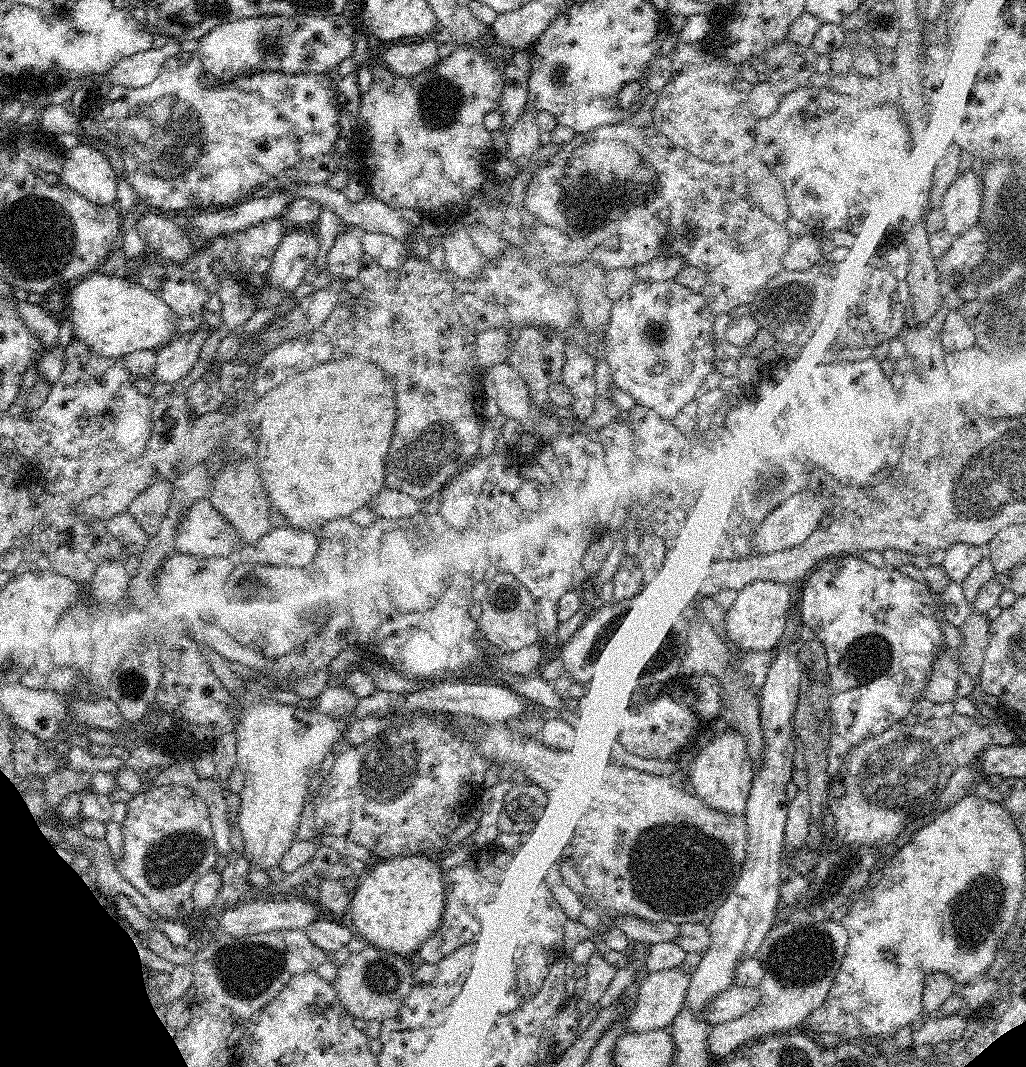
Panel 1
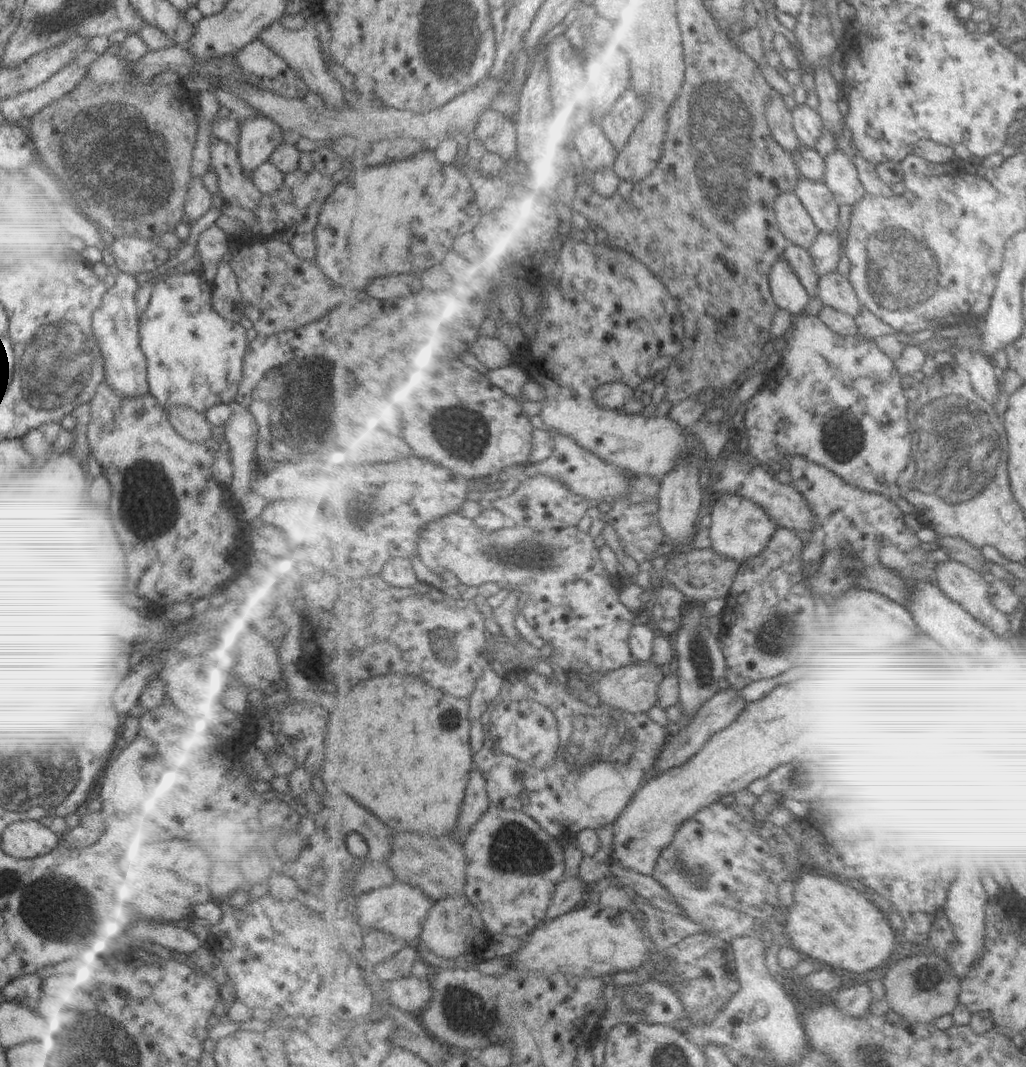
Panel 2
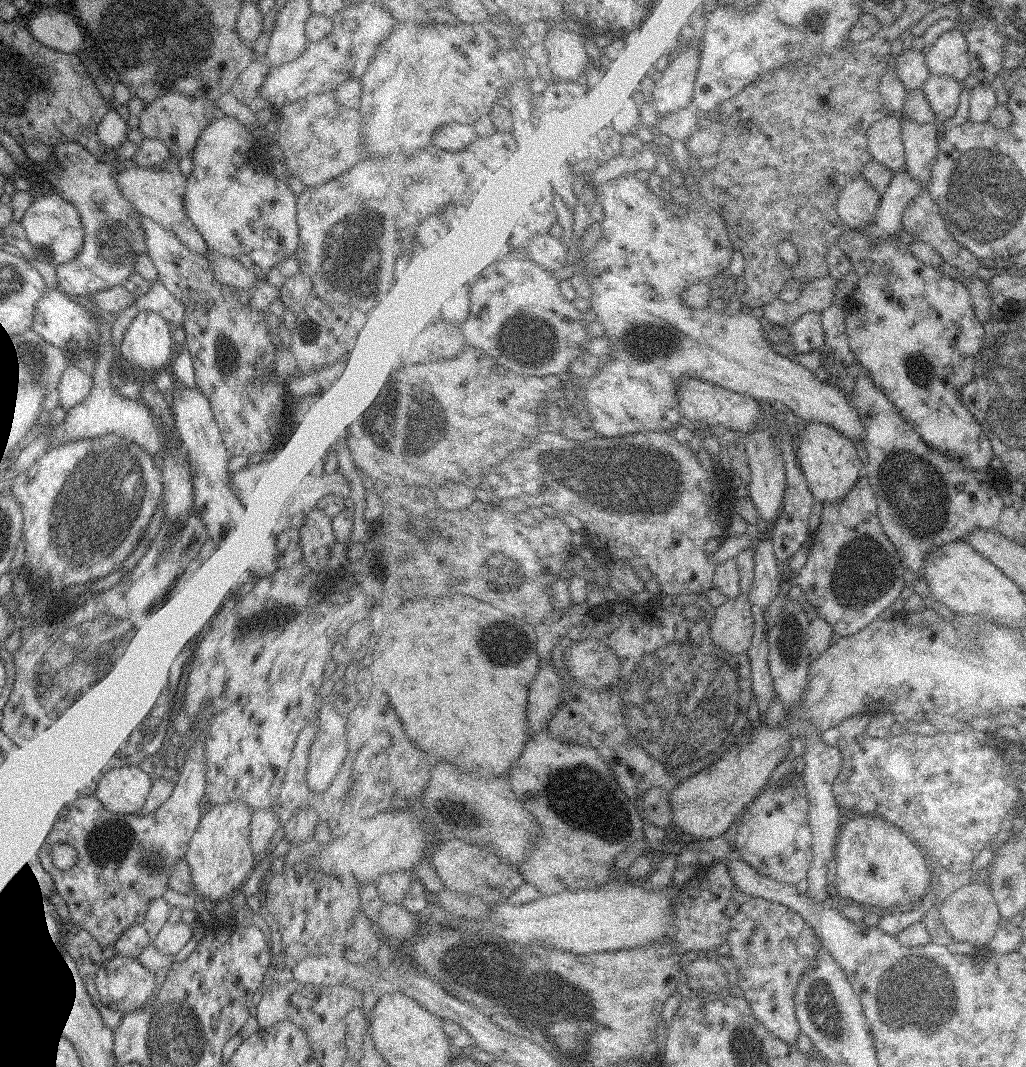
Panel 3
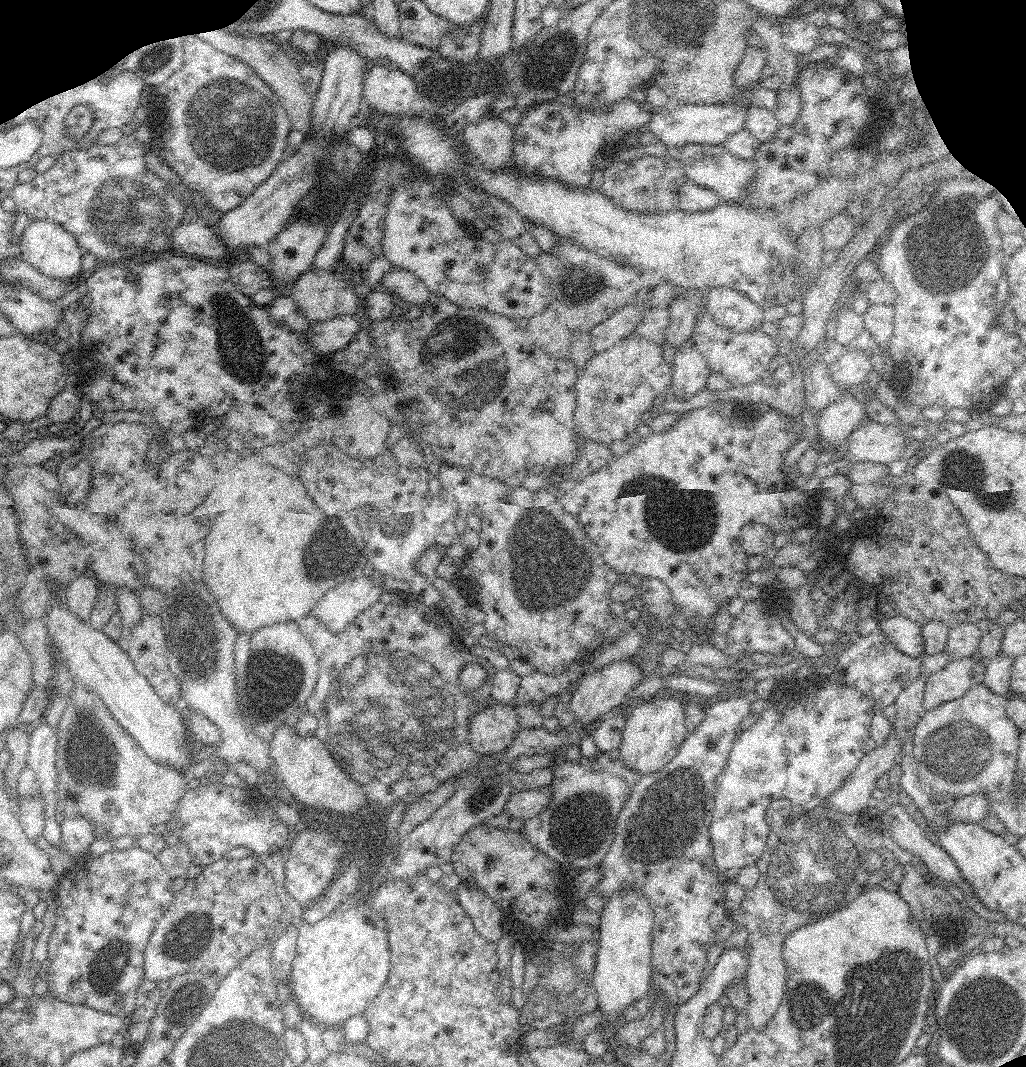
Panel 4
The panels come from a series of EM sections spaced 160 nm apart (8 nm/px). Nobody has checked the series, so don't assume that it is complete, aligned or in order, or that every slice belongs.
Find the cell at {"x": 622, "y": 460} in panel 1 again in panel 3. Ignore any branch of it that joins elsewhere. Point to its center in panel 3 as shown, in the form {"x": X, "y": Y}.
{"x": 653, "y": 247}

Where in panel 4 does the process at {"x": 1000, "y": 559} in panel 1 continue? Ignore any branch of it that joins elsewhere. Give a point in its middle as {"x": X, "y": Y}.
{"x": 964, "y": 643}

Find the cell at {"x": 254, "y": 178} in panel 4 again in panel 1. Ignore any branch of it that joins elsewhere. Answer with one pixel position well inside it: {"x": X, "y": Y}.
{"x": 298, "y": 43}

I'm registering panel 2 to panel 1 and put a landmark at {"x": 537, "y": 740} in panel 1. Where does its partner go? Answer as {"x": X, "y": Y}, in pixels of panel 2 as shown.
{"x": 742, "y": 731}

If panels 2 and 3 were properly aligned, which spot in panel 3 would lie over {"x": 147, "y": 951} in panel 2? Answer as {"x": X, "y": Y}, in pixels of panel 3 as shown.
{"x": 215, "y": 919}

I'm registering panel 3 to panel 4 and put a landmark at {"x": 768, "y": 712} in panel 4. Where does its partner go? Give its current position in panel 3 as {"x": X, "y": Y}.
{"x": 869, "y": 353}

